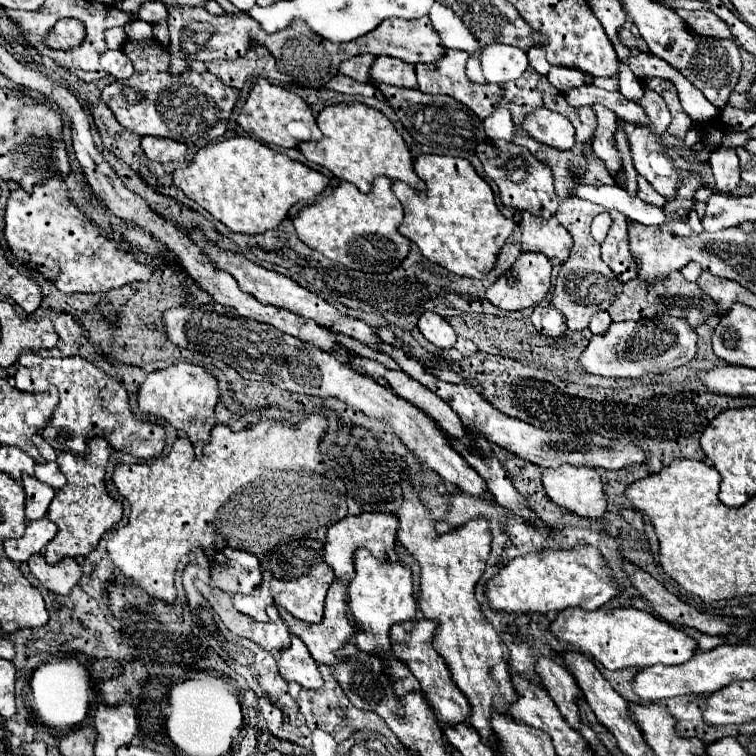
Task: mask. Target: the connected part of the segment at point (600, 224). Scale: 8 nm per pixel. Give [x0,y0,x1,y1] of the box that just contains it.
[591,211,611,243]

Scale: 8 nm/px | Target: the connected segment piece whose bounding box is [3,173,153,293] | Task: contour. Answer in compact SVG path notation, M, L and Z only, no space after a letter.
M53 173L31 193L15 187L5 209L5 239L9 257L19 265L39 271L61 293L91 293L123 287L133 281L147 281L151 267L141 265L131 253L117 249L101 231L73 207L59 173Z

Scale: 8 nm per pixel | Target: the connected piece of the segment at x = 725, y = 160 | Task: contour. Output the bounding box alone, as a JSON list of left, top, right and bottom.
[709,147,741,195]

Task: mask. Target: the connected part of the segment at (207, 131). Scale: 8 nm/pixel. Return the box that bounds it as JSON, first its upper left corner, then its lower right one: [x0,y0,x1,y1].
[103,39,239,147]

